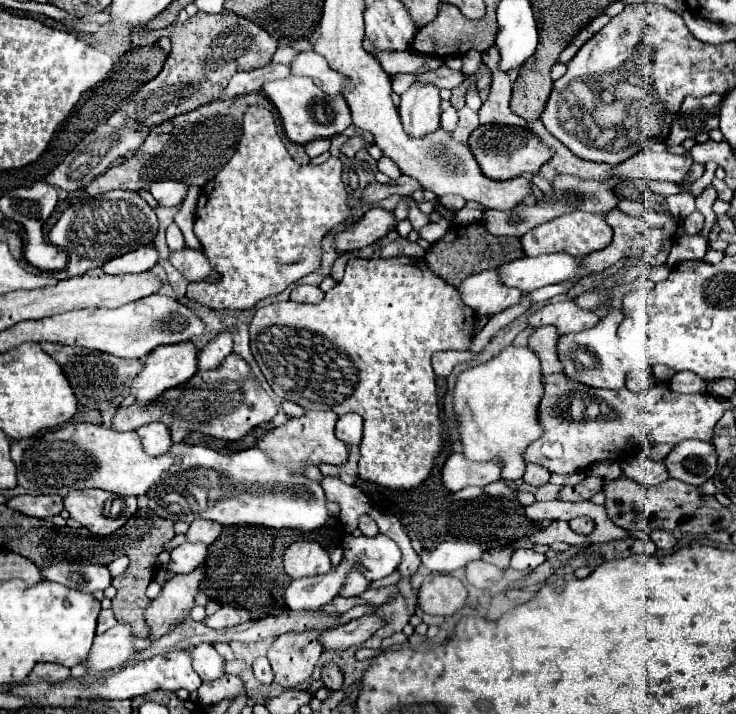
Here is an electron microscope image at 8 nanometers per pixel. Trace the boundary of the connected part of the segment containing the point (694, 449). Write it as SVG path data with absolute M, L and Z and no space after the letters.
M688 439L668 453L664 465L672 479L700 487L716 471L716 451L712 443Z

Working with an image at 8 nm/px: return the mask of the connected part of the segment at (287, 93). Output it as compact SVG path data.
M290 75L280 81L268 81L268 83L264 83L262 93L276 105L278 113L282 115L284 131L286 131L288 139L294 143L306 145L312 139L320 139L320 137L330 139L352 125L348 103L344 103L344 99L340 95L338 95L338 99L334 99L330 95L326 97L326 93L320 87L316 87L314 81L308 77Z

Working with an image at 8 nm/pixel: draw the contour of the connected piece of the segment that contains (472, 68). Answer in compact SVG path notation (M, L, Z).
M468 51L468 53L466 53L466 57L462 57L462 61L464 61L462 73L464 73L464 75L468 75L468 77L472 77L472 75L474 75L474 73L478 73L478 69L480 69L482 55L480 55L478 51Z

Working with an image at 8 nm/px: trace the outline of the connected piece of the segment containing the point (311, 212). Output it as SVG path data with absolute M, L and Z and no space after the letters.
M260 105L248 107L238 149L224 169L202 187L194 219L194 233L214 271L222 275L222 281L190 283L186 297L208 309L242 311L252 309L260 299L282 293L288 285L316 271L320 267L320 239L348 217L348 197L340 175L342 161L338 157L330 157L320 165L298 165L278 137L272 113Z

